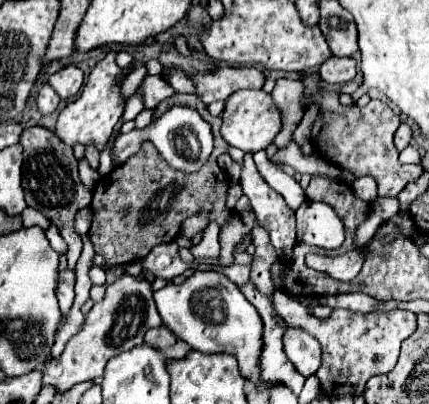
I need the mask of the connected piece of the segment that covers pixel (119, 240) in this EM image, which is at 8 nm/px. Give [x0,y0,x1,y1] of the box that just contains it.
[90,94,232,265]

